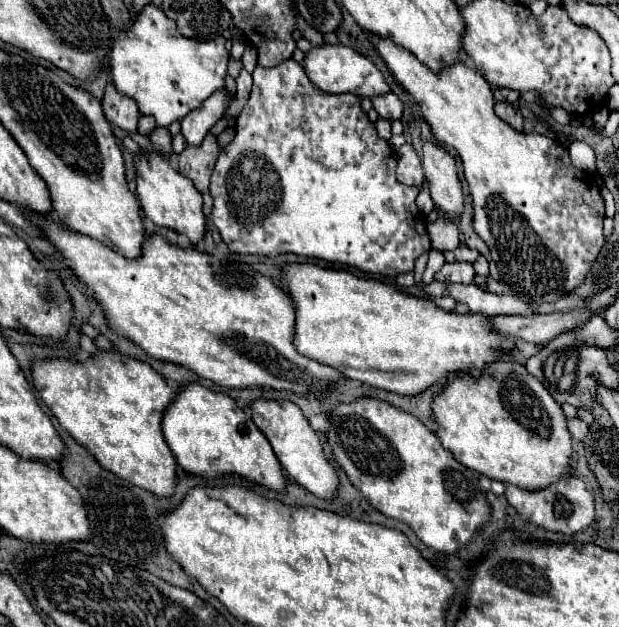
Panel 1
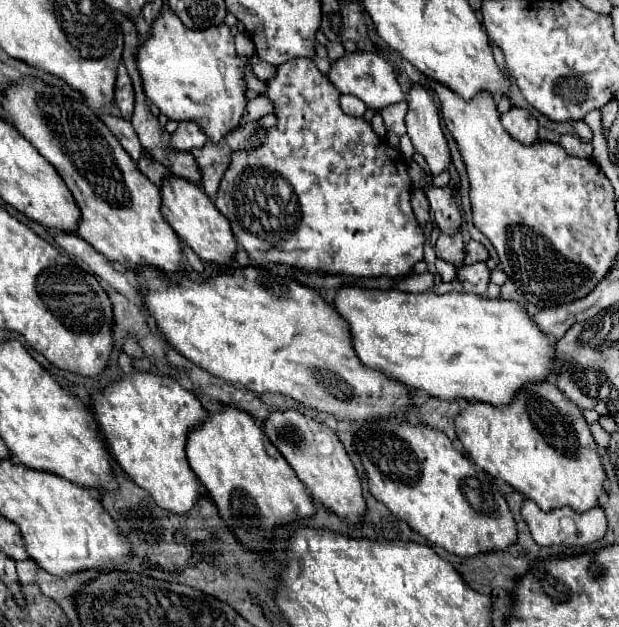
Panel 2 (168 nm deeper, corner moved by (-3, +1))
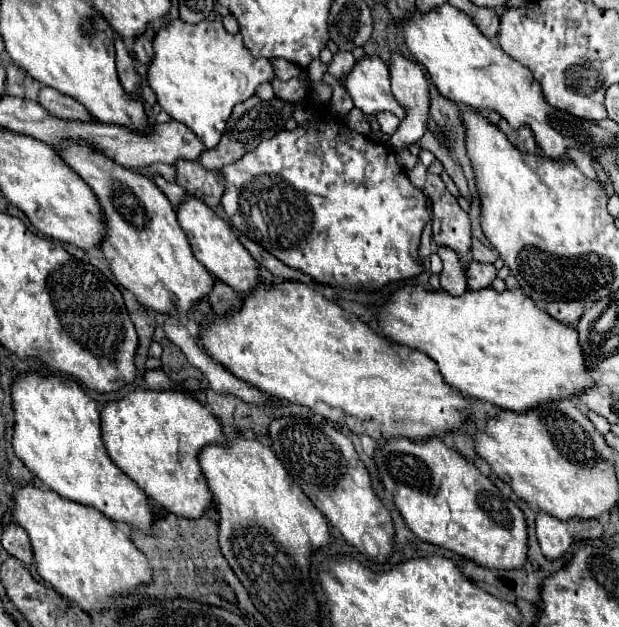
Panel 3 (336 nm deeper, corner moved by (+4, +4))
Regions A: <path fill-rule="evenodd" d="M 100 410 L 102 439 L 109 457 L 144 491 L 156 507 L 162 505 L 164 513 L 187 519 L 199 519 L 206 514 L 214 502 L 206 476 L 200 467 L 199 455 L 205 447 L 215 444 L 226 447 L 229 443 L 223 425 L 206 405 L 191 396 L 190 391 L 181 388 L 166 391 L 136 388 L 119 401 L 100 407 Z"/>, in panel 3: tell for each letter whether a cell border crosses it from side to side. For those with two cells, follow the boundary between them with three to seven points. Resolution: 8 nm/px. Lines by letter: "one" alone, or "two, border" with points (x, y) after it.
A: one

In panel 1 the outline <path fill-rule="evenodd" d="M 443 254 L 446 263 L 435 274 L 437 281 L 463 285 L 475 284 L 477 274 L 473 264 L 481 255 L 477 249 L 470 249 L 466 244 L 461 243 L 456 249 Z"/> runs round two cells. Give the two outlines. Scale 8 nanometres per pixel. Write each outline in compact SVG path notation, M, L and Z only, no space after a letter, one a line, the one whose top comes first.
M461 243L456 249L443 253L446 262L469 262L475 263L481 253L477 249L470 249L466 244Z
M446 262L444 267L435 275L437 281L463 285L475 284L475 278L477 277L473 263L469 262Z

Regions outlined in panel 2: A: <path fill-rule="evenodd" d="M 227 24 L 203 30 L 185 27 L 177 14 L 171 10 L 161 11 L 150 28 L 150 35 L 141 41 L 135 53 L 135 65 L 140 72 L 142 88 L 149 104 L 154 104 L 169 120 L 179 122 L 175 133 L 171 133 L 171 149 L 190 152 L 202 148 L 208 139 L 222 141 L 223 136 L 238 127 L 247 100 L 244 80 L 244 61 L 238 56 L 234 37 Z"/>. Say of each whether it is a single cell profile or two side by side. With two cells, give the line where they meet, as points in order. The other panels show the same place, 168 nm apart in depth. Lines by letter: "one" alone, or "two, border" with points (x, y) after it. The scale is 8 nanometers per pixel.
A: two, border (179, 122), (194, 120), (200, 125), (208, 138)

